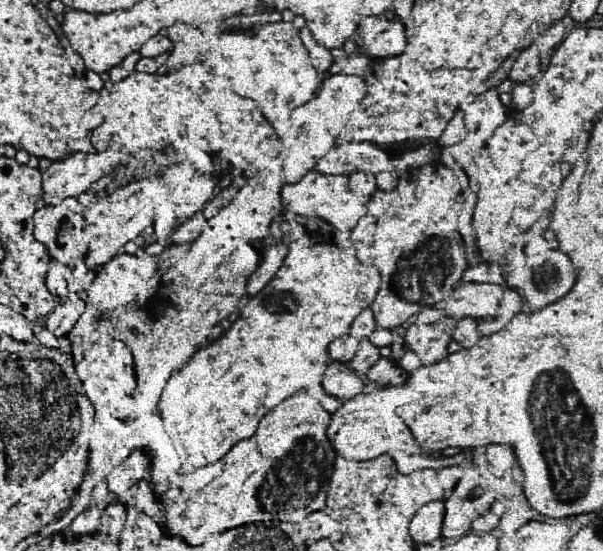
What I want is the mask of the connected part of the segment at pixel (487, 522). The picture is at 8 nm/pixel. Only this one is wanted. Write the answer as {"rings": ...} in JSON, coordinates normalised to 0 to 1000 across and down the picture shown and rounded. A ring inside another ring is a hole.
{"rings":[[[799,931],[786,949],[783,949],[783,967],[786,971],[806,971],[813,967],[826,949],[826,938],[819,938],[816,931]]]}

